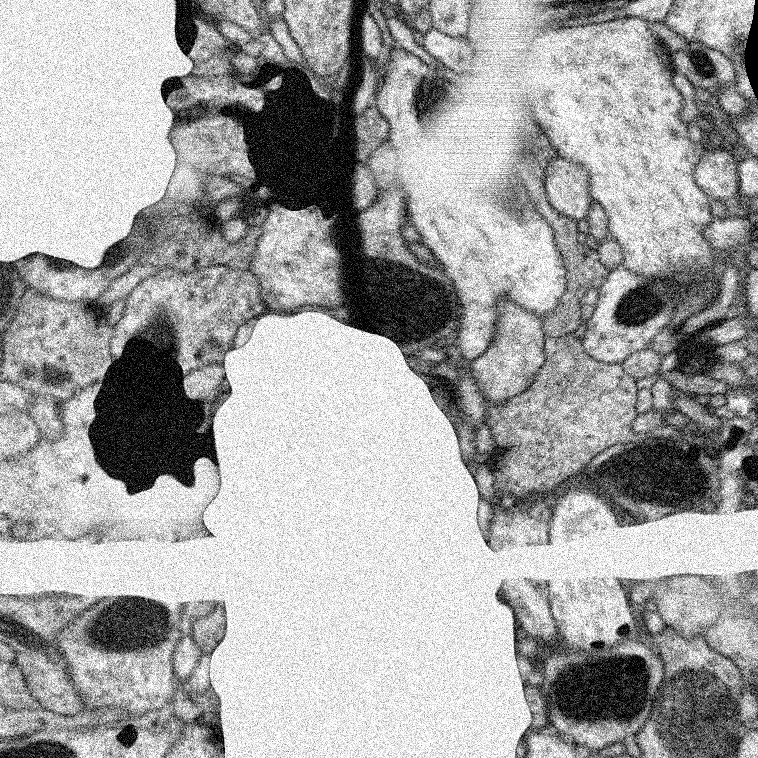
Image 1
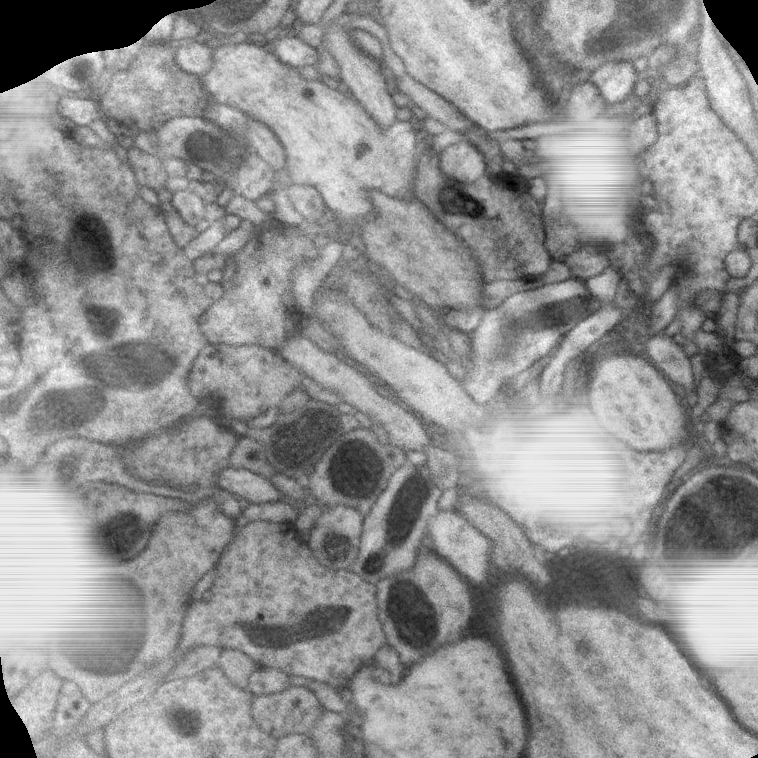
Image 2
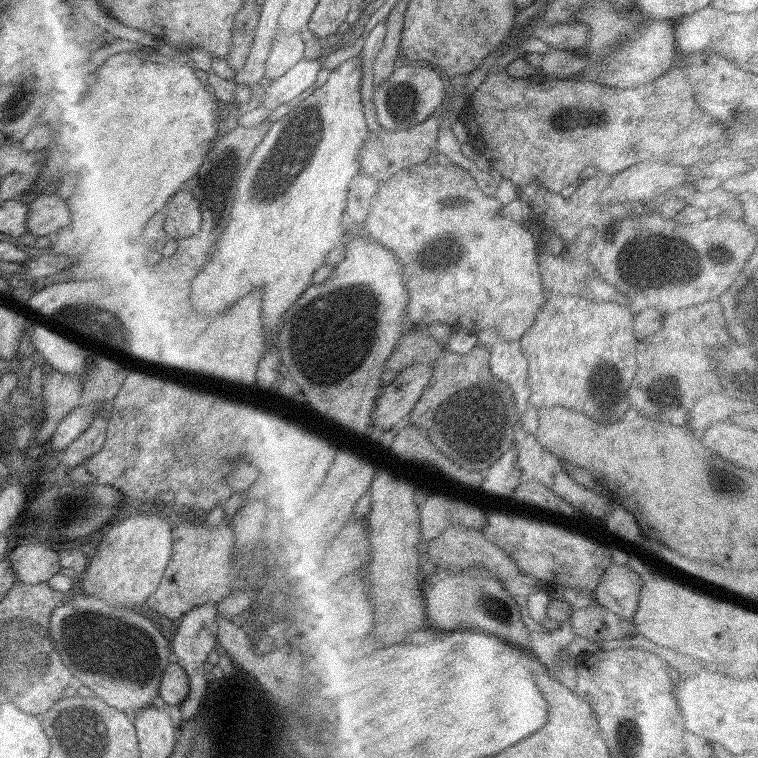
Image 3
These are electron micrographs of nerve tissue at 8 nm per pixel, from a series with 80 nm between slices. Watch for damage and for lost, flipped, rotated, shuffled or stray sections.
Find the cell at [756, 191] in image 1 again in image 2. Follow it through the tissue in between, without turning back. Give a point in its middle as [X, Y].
[615, 80]

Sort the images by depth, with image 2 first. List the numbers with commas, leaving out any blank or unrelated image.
2, 3, 1

